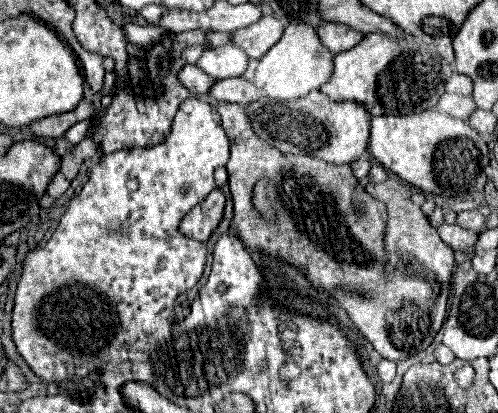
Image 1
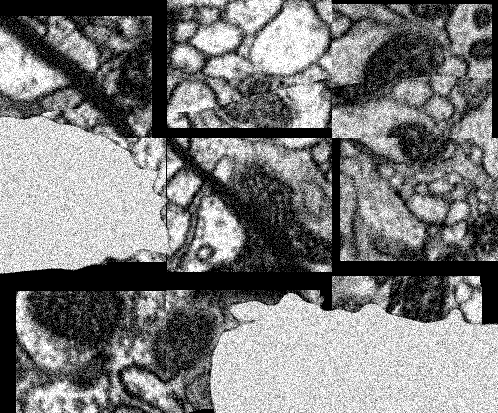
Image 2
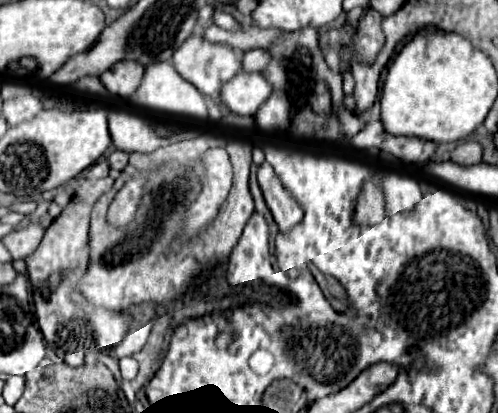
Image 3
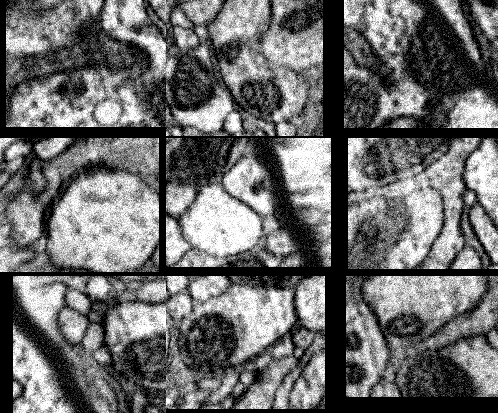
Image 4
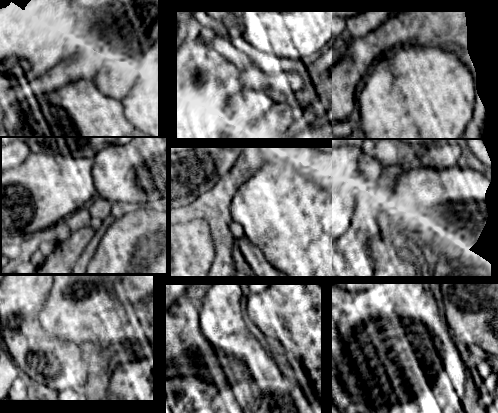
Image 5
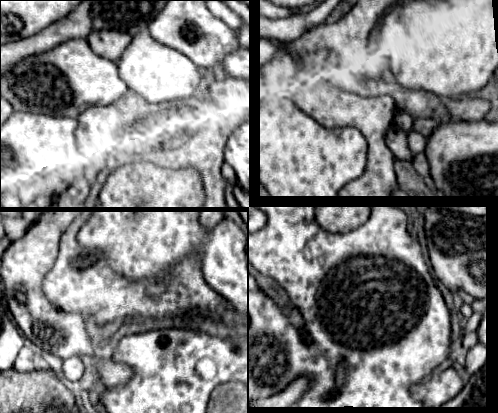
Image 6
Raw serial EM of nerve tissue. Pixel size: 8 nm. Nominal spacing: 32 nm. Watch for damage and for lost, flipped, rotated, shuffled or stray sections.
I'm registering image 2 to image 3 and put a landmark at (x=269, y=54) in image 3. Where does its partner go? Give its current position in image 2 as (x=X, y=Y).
(x=188, y=13)

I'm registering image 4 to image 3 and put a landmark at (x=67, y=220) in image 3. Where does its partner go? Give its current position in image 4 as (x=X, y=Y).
(x=251, y=398)

